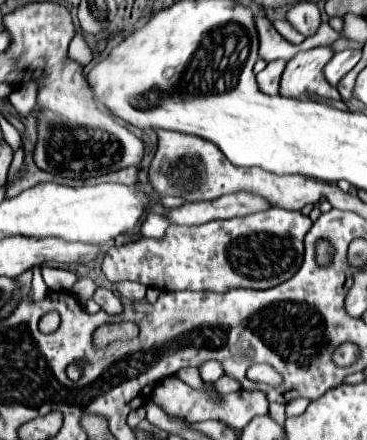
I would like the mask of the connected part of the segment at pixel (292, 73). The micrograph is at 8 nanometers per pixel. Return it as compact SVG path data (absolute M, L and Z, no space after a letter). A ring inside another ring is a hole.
M327 46L311 48L307 52L295 54L281 76L281 96L293 96L303 98L309 92L315 92L323 98L341 100L339 92L325 80L323 66L333 58L333 50Z

